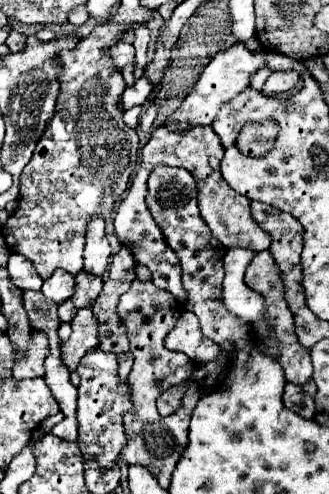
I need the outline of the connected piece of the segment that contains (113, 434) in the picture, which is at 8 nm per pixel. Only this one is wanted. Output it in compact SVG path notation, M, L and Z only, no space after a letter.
M96 347L82 360L77 374L80 377L78 386L78 446L86 460L94 460L100 468L110 468L118 462L122 448L126 446L126 434L122 426L122 416L132 408L130 384L122 382L118 376L118 360L114 354L104 354Z

